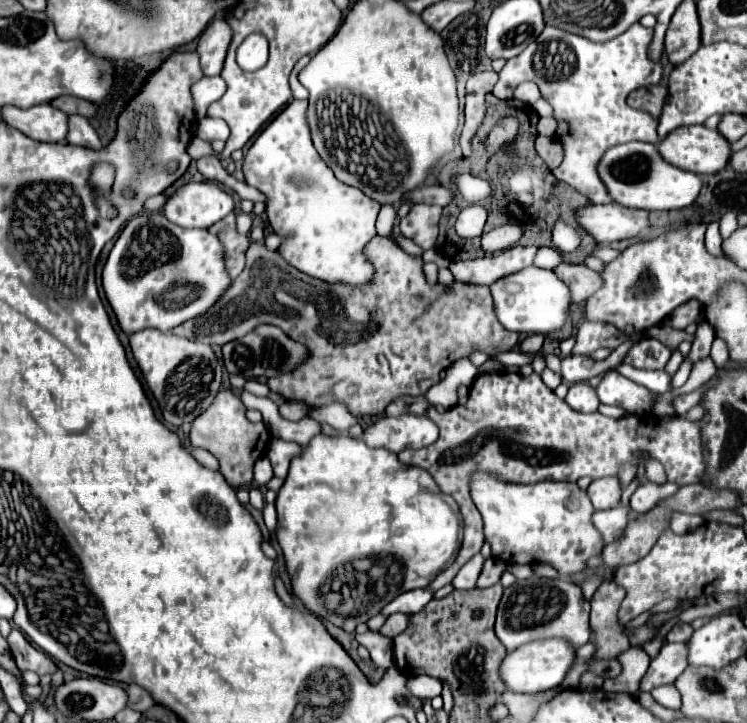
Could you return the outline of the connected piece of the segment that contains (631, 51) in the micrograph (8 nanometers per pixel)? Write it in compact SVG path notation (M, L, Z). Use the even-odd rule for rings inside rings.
M633 24L629 30L605 44L597 44L583 36L549 26L525 48L525 52L513 60L507 60L499 72L499 82L493 90L495 96L499 92L497 88L515 88L525 80L531 80L539 86L541 96L553 108L553 118L557 120L555 136L563 144L563 162L553 170L553 176L587 196L593 204L613 202L595 170L601 154L609 146L631 140L651 144L659 140L655 134L657 120L647 112L627 106L625 102L629 92L641 86L659 84L663 76L661 64L655 64L647 58L647 46L651 38L653 28L645 28L641 24Z

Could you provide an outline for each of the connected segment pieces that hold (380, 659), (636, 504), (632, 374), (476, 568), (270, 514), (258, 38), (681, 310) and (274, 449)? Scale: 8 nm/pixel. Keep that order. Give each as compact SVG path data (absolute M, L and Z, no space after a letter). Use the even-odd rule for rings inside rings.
M367 632L367 634L357 634L357 642L367 646L375 666L385 668L385 670L393 666L393 642L391 642L391 638L385 638L379 632Z
M643 482L631 496L629 500L629 506L631 510L639 512L639 514L645 514L649 512L657 502L665 500L667 496L673 496L677 492L677 484L673 482L665 482L665 484L655 484L655 482Z
M619 364L615 370L655 394L663 394L671 390L671 376L665 370L637 370L629 364Z
M475 554L461 570L459 574L453 578L453 586L459 588L459 590L469 590L469 588L475 588L475 582L481 574L481 568L483 568L483 562L485 558L481 554Z
M265 504L265 508L263 508L263 520L265 520L267 530L269 530L269 532L275 532L277 514L275 514L275 506L273 506L273 504Z
M251 34L245 38L245 42L237 50L237 64L247 70L259 70L269 56L269 44L263 34Z
M691 300L683 306L679 306L671 316L669 316L669 326L675 330L685 330L689 324L699 322L699 302Z
M273 438L271 444L269 444L269 450L267 450L267 456L269 456L271 464L273 464L275 476L285 478L287 470L289 470L289 464L291 464L291 458L301 454L301 450L303 448L299 444L295 444L295 442Z

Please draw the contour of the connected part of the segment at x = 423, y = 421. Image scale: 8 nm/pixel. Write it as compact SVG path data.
M397 416L397 418L381 418L371 424L363 440L371 448L385 448L393 454L399 454L407 448L423 448L437 440L439 428L427 416Z

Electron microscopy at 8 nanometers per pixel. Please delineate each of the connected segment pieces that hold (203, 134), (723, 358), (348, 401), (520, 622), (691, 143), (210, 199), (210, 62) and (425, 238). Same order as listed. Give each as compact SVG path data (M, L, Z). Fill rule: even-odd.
M203 118L197 123L196 136L207 140L207 142L211 142L215 138L227 140L229 138L229 126L219 118Z
M715 338L713 348L711 348L711 358L713 358L713 362L717 364L717 368L723 368L723 366L729 362L729 352L727 352L725 340Z
M375 236L367 248L367 258L375 266L375 280L367 288L345 288L311 278L297 268L289 266L277 250L267 250L263 242L251 242L245 254L243 272L231 282L227 292L207 310L189 322L173 328L171 332L189 340L205 342L209 346L231 342L255 330L255 326L269 322L279 326L289 338L309 348L309 358L289 374L269 378L271 392L281 394L287 402L303 402L309 408L321 408L331 402L341 402L353 416L379 416L399 396L421 396L441 378L441 370L449 368L455 360L467 358L473 350L483 350L489 356L507 352L519 344L519 334L505 330L493 312L493 300L487 286L467 286L455 282L451 288L441 284L429 286L419 264L419 258L403 252L389 238ZM277 302L287 310L277 310Z
M531 576L527 580L517 580L503 592L495 634L509 652L541 638L565 638L579 648L589 642L589 602L583 598L581 588L567 578L551 580Z
M681 126L679 130L673 130L669 138L659 140L655 146L657 150L661 150L661 156L665 158L665 162L673 166L681 166L681 170L689 170L695 174L721 172L727 166L731 156L729 142L717 130L709 130L705 126Z
M189 182L165 202L163 214L181 228L209 228L233 210L233 198L213 182Z
M213 18L213 22L209 22L209 26L199 36L197 52L201 56L201 68L205 76L217 76L223 70L231 36L233 32L229 30L225 18Z
M413 204L409 214L399 224L401 234L413 240L415 244L419 244L423 250L429 250L435 246L435 240L437 240L439 216L441 216L439 206Z

